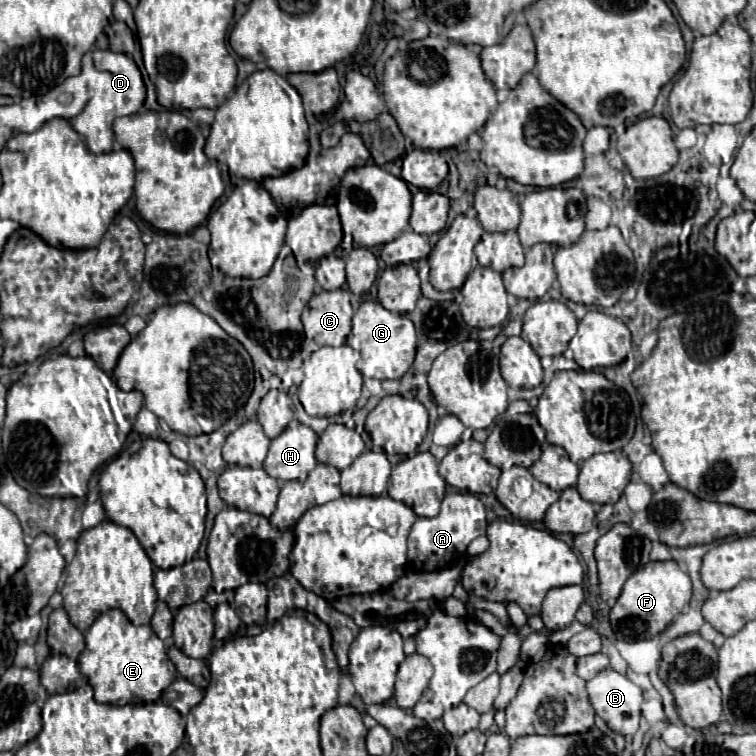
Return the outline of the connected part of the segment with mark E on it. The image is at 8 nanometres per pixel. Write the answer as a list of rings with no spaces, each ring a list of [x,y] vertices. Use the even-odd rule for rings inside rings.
[[[120,609],[102,613],[86,633],[86,649],[78,657],[80,673],[94,689],[98,703],[148,703],[156,701],[174,681],[177,672],[166,655],[166,645],[150,625],[132,625]]]

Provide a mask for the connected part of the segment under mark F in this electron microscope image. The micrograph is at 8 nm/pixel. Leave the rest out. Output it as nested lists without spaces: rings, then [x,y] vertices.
[[[656,561],[648,563],[628,581],[624,583],[624,589],[616,601],[616,605],[610,609],[610,625],[620,641],[640,641],[640,639],[652,639],[656,637],[678,613],[684,611],[684,607],[690,603],[692,597],[692,583],[688,573],[684,573],[676,561]]]

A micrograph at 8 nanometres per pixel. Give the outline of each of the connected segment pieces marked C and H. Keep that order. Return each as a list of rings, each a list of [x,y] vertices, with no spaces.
[[[343,287],[336,291],[322,291],[308,301],[304,309],[304,329],[320,347],[340,347],[346,343],[352,329],[352,297],[351,291]]]
[[[292,419],[290,425],[272,439],[264,459],[264,471],[282,481],[304,479],[318,463],[314,457],[316,441],[318,435],[310,427]]]

